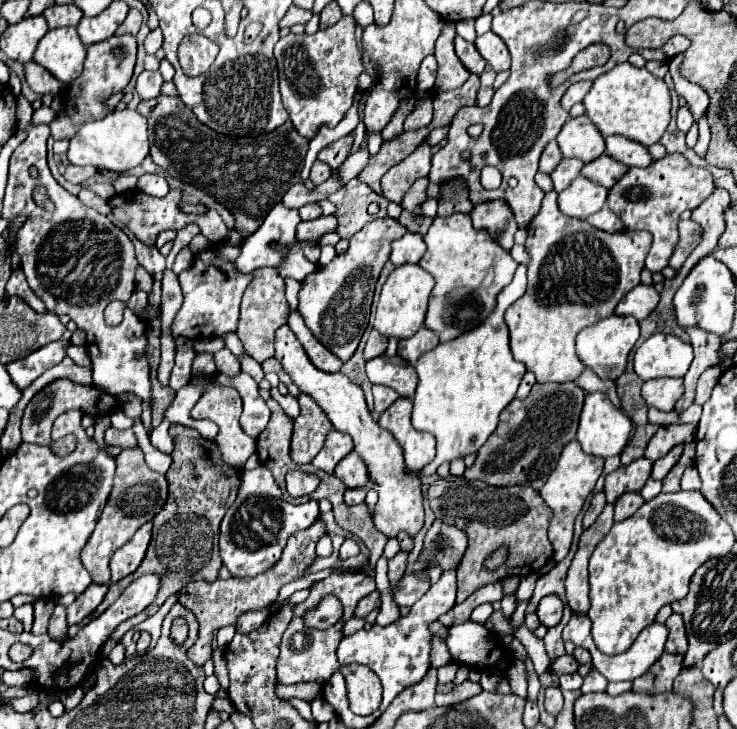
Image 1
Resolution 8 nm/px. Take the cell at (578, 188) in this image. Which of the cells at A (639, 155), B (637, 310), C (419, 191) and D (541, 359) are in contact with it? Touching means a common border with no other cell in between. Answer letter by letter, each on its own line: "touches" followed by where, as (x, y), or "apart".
A: apart
B: apart
C: apart
D: touches (563, 212)

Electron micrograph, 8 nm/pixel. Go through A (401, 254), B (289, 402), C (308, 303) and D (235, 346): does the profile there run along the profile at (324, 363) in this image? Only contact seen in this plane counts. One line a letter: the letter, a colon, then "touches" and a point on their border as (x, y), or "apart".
A: apart
B: apart
C: touches (317, 338)
D: apart

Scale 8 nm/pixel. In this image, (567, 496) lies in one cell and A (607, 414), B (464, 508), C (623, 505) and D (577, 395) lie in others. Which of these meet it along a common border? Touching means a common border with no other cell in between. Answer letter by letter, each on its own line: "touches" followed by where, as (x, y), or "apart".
A: touches (587, 452)
B: touches (549, 522)
C: apart
D: touches (556, 462)

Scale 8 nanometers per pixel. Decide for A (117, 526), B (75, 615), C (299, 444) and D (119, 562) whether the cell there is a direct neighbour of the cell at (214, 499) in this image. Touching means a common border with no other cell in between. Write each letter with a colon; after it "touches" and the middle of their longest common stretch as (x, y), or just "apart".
A: touches (166, 498)
B: touches (98, 604)
C: apart
D: touches (141, 561)

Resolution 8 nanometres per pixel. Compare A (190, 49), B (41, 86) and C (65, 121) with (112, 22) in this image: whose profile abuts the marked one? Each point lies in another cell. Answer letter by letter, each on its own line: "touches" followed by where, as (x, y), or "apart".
A: apart
B: apart
C: touches (101, 40)

